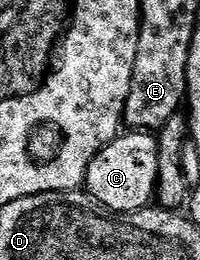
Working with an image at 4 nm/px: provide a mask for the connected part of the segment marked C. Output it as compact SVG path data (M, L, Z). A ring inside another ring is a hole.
M125 132L116 138L107 148L91 160L85 173L84 189L98 207L114 214L134 214L136 210L146 209L154 201L157 193L157 173L159 172L159 147L157 139L149 132Z

